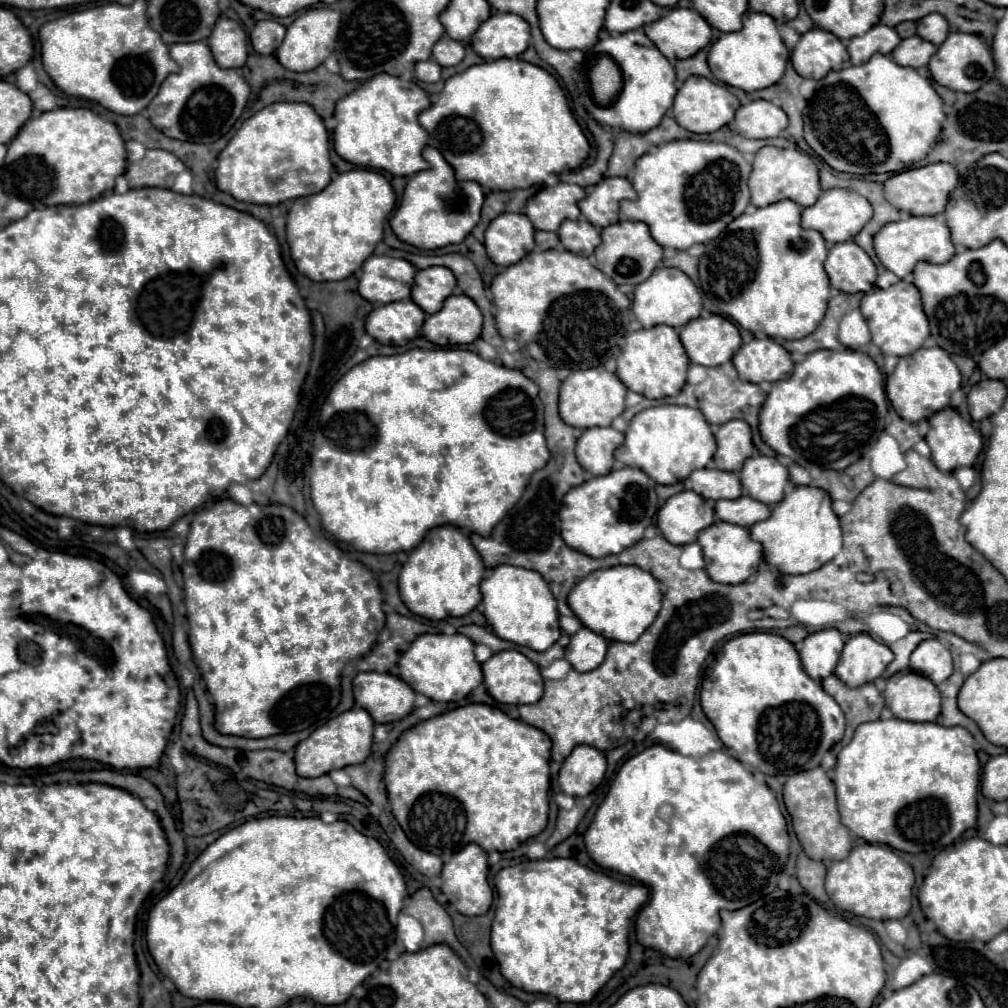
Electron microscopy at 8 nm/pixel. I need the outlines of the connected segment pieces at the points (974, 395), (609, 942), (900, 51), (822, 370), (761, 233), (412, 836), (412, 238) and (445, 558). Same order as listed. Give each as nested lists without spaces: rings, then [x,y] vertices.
[[[983,378],[967,394],[967,404],[969,404],[971,418],[973,420],[989,418],[991,414],[1001,410],[1005,398],[1007,398],[1007,388],[1001,380]]]
[[[551,858],[551,860],[525,860],[517,866],[509,866],[503,868],[495,874],[493,878],[495,885],[495,916],[493,918],[490,945],[493,948],[493,954],[501,966],[501,974],[517,988],[527,990],[527,992],[537,992],[537,994],[547,994],[547,996],[555,996],[561,1002],[589,1002],[603,986],[605,982],[623,968],[627,954],[629,954],[629,942],[627,942],[627,934],[629,934],[629,926],[633,916],[637,914],[637,910],[647,902],[647,888],[641,884],[625,884],[619,882],[615,878],[609,878],[607,874],[595,872],[587,866],[581,866],[577,860],[573,858]]]
[[[911,36],[901,40],[901,44],[891,52],[893,60],[899,66],[909,66],[909,68],[921,68],[929,62],[929,58],[935,54],[937,46],[919,38],[919,36]]]
[[[815,350],[807,354],[805,360],[795,364],[793,374],[787,380],[771,384],[771,392],[767,394],[759,412],[761,438],[777,454],[787,456],[801,466],[817,464],[821,468],[843,470],[859,460],[875,444],[885,428],[885,416],[889,408],[883,388],[883,374],[867,354],[859,350]]]
[[[779,200],[771,206],[757,208],[753,214],[741,214],[719,234],[705,244],[705,254],[699,260],[701,284],[709,288],[715,306],[741,328],[769,338],[799,340],[809,336],[825,316],[829,302],[829,278],[823,268],[827,258],[827,242],[815,230],[805,230],[799,224],[801,206],[791,200]]]
[[[469,704],[469,706],[449,710],[445,714],[421,720],[417,726],[405,730],[399,736],[399,740],[391,746],[391,750],[387,752],[383,782],[387,786],[393,816],[397,818],[403,832],[407,834],[407,838],[417,848],[421,848],[425,852],[431,852],[431,854],[437,854],[437,856],[445,856],[447,852],[451,852],[451,854],[459,852],[469,842],[475,842],[485,852],[491,852],[491,850],[505,852],[505,850],[519,848],[525,840],[537,836],[547,826],[547,814],[549,814],[549,798],[547,798],[547,792],[549,792],[549,752],[551,752],[551,740],[543,730],[539,730],[535,726],[529,726],[529,724],[525,724],[521,720],[513,720],[505,712],[501,712],[499,708],[485,706],[485,704]]]
[[[433,146],[423,148],[423,158],[429,162],[429,168],[409,178],[401,204],[389,220],[391,230],[401,242],[407,242],[419,250],[437,250],[449,244],[461,244],[479,222],[485,192],[477,182],[455,180],[451,166]]]
[[[439,526],[409,554],[399,574],[399,596],[413,614],[429,620],[465,616],[481,602],[479,582],[483,580],[483,572],[485,566],[469,538],[455,526]]]

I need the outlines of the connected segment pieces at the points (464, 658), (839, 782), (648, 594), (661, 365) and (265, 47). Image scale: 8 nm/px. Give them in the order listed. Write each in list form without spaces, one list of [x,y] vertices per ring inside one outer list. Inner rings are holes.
[[[421,634],[401,654],[399,678],[435,702],[459,702],[483,682],[481,664],[475,660],[473,648],[475,644],[465,634]]]
[[[899,718],[865,722],[855,730],[853,740],[839,752],[833,782],[837,788],[841,822],[871,844],[887,844],[895,850],[913,854],[943,850],[977,822],[979,760],[973,748],[973,736],[959,726],[945,728]]]
[[[611,566],[603,570],[595,570],[583,580],[579,580],[567,596],[569,608],[575,616],[587,626],[595,630],[595,634],[603,634],[607,640],[617,642],[635,642],[647,626],[655,620],[661,610],[661,590],[659,582],[639,566]]]
[[[653,326],[649,330],[637,330],[627,334],[621,354],[617,356],[617,376],[633,392],[647,398],[665,398],[677,396],[687,380],[689,358],[683,350],[683,344],[677,336],[677,330],[671,326]]]
[[[261,20],[255,24],[255,28],[251,30],[251,46],[257,54],[273,54],[279,44],[283,42],[283,36],[285,36],[285,28],[275,22],[275,20]]]

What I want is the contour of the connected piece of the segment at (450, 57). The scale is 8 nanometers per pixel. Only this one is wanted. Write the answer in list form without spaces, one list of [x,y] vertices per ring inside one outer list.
[[[443,36],[435,46],[433,46],[433,60],[439,62],[441,66],[455,66],[463,60],[465,48],[461,42],[455,42],[447,36]]]

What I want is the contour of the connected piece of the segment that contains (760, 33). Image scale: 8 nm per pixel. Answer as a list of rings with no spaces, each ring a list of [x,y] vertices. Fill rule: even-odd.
[[[749,10],[743,14],[743,28],[739,32],[723,34],[717,42],[713,42],[707,60],[717,82],[741,88],[745,92],[753,92],[779,82],[789,60],[789,48],[783,44],[771,16]]]

